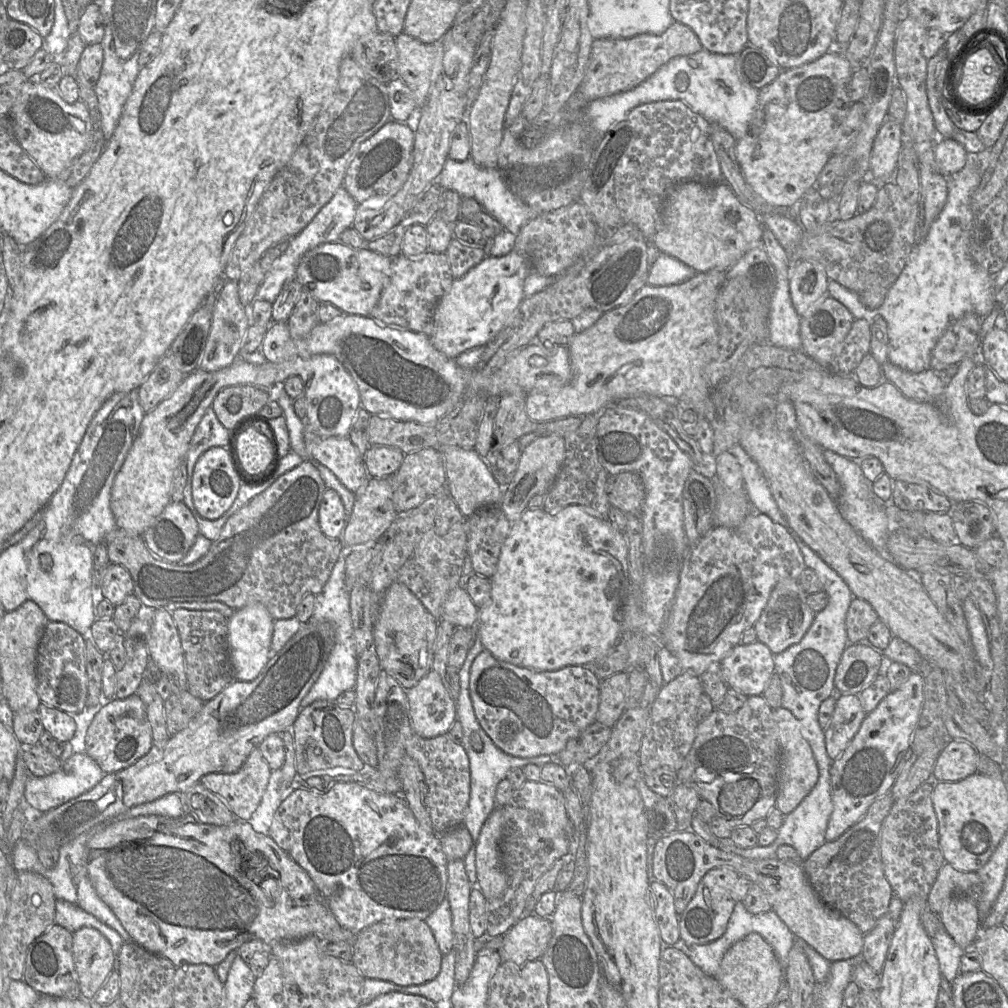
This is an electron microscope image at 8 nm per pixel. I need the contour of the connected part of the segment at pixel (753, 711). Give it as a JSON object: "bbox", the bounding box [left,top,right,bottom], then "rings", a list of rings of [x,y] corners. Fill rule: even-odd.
{"bbox":[677,695,781,828],"rings":[[[762,695],[748,696],[744,705],[736,712],[721,710],[713,712],[696,729],[696,736],[682,767],[677,770],[679,784],[694,789],[702,800],[711,803],[715,817],[727,821],[730,828],[751,826],[759,819],[765,819],[773,807],[779,786],[781,748],[778,740],[778,726],[773,719],[773,709]],[[744,778],[755,779],[760,795],[753,807],[743,816],[732,816],[724,812],[719,803],[722,788]]]}

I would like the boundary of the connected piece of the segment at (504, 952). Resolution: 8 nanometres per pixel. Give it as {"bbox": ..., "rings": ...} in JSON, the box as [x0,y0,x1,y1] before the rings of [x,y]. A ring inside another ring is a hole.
{"bbox":[497,914,552,965],"rings":[[[525,914],[504,935],[503,945],[497,950],[501,961],[522,965],[540,959],[549,946],[552,934],[550,918]]]}

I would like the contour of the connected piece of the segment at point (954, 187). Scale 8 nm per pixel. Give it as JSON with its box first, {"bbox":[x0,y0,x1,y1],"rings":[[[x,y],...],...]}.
{"bbox":[827,149,997,373],"rings":[[[985,149],[979,153],[968,153],[968,159],[963,169],[947,177],[947,201],[937,219],[931,225],[926,237],[915,244],[909,259],[897,280],[888,289],[880,307],[871,310],[859,300],[858,294],[845,288],[834,280],[828,280],[827,295],[844,305],[854,319],[865,319],[873,323],[876,316],[881,316],[888,328],[888,359],[895,366],[911,372],[920,373],[930,369],[932,351],[948,326],[967,313],[973,313],[984,318],[997,306],[994,276],[978,268],[970,258],[971,228],[976,213],[971,209],[971,196],[981,183],[983,174],[988,166],[988,152]]]}

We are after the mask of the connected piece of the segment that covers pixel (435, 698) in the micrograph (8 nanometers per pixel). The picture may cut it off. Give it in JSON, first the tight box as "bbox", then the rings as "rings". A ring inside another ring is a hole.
{"bbox":[407,669,457,738],"rings":[[[432,669],[407,690],[407,699],[411,727],[422,738],[448,733],[457,720],[455,701],[441,677]]]}

